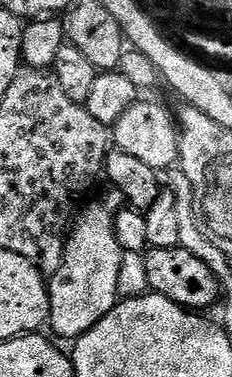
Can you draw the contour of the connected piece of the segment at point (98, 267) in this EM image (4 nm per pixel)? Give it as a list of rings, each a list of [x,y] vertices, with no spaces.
[[[108,188],[106,192],[100,201],[95,201],[92,205],[84,204],[74,218],[67,234],[67,244],[63,247],[61,271],[57,271],[49,279],[49,329],[56,333],[56,338],[78,339],[101,319],[105,319],[105,315],[109,315],[111,308],[120,300],[119,276],[123,273],[125,254],[117,243],[115,217],[124,208],[125,202],[121,191]]]

